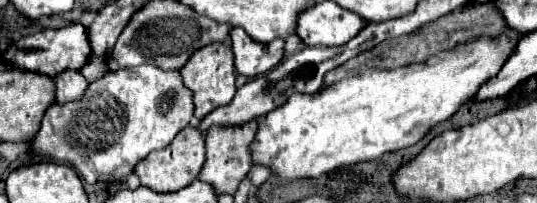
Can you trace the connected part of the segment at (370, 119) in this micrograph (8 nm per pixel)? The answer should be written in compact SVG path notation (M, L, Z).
M507 30L495 40L473 40L451 52L431 56L423 64L411 64L407 68L395 68L387 72L373 68L361 72L359 76L345 78L339 84L321 88L321 92L313 96L291 96L281 108L269 112L269 116L259 122L259 130L249 146L253 166L265 166L271 170L273 176L295 182L301 178L319 178L321 174L335 168L375 160L381 158L385 152L413 146L425 136L429 128L453 116L461 104L475 96L483 82L487 82L493 74L501 70L501 66L513 52L517 40L519 34Z

